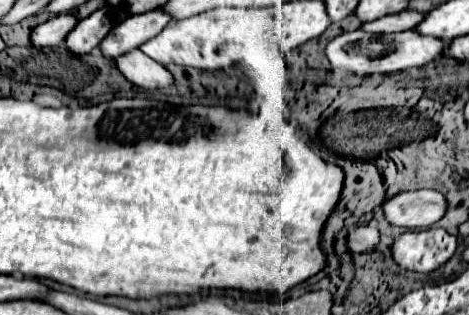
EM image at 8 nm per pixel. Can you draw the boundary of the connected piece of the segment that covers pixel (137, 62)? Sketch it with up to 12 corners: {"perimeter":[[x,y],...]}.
{"perimeter":[[141,50],[115,60],[145,90],[173,86],[171,72]]}

